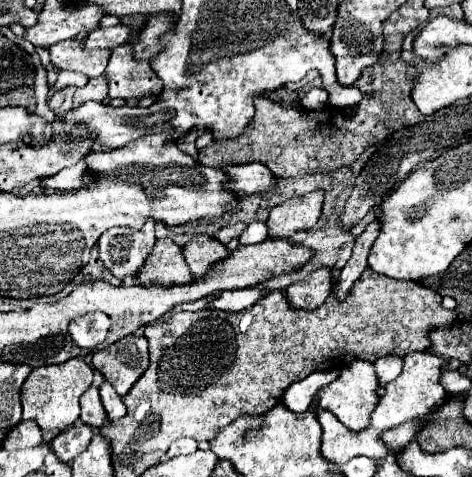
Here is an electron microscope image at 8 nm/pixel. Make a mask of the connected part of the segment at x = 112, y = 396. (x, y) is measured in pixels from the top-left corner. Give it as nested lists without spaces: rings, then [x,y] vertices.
[[[103,381],[103,385],[99,387],[99,391],[101,391],[103,407],[105,407],[105,411],[107,411],[107,421],[109,421],[109,423],[113,423],[113,421],[121,419],[121,417],[125,415],[125,411],[127,411],[127,409],[125,409],[125,405],[123,405],[121,397],[115,393],[113,385],[109,385],[107,381]]]

